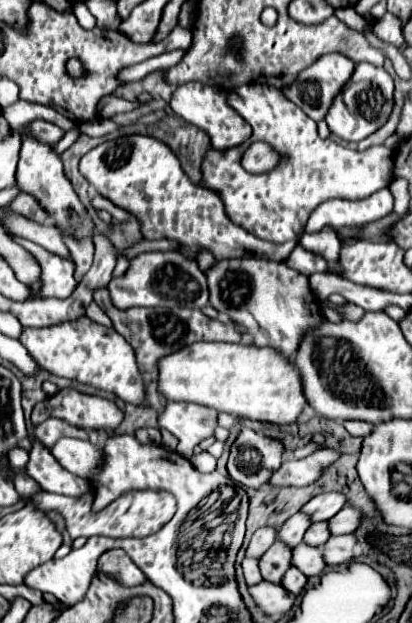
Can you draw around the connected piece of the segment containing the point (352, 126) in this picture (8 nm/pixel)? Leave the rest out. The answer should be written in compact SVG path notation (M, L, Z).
M358 63L354 75L346 83L346 87L336 95L334 103L326 113L326 123L330 127L330 133L338 135L344 141L366 139L388 121L394 105L392 93L394 93L392 77L382 67L374 67L370 63Z

